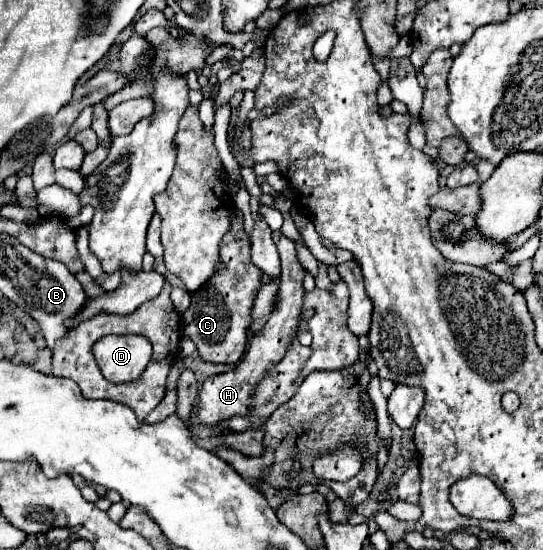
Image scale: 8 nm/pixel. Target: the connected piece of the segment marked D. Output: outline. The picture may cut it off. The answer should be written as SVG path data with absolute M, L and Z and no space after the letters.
M104 336L92 348L94 358L110 382L136 380L152 358L152 344L144 336Z

